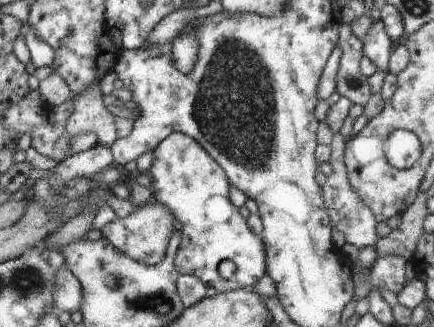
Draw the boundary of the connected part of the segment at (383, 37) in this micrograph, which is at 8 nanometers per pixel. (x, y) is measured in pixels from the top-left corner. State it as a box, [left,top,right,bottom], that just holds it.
[361,19,394,74]

